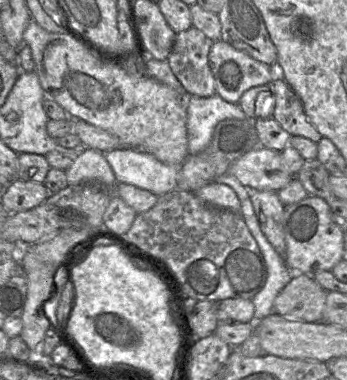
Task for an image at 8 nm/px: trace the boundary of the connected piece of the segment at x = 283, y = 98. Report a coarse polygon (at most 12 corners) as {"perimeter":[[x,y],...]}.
{"perimeter":[[283,77],[267,84],[274,118],[292,136],[322,135]]}

